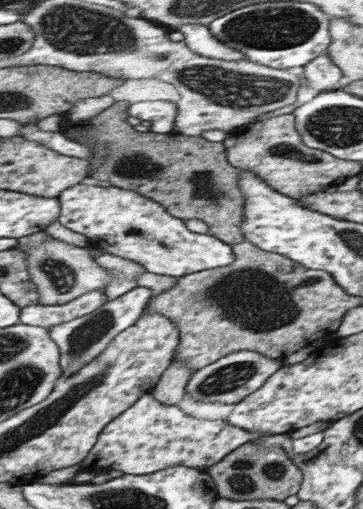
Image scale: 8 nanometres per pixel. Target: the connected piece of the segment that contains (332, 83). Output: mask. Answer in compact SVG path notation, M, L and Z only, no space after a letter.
M326 55L318 56L303 66L308 86L314 92L326 92L342 88L345 81L343 72Z

